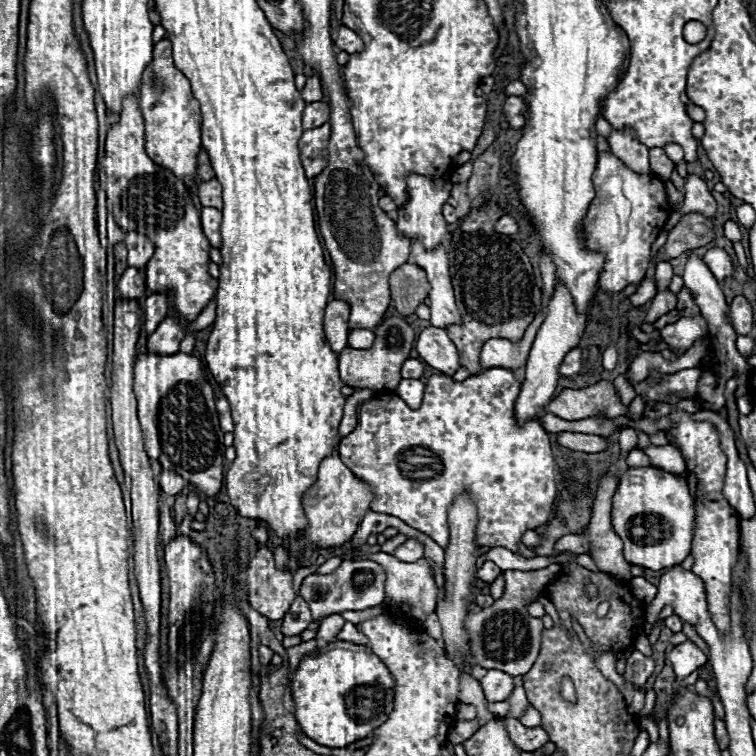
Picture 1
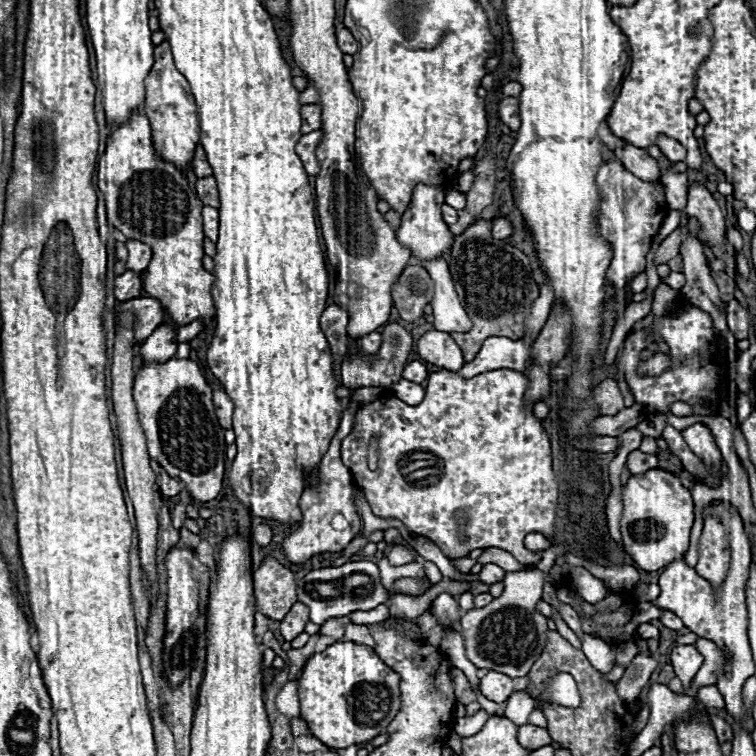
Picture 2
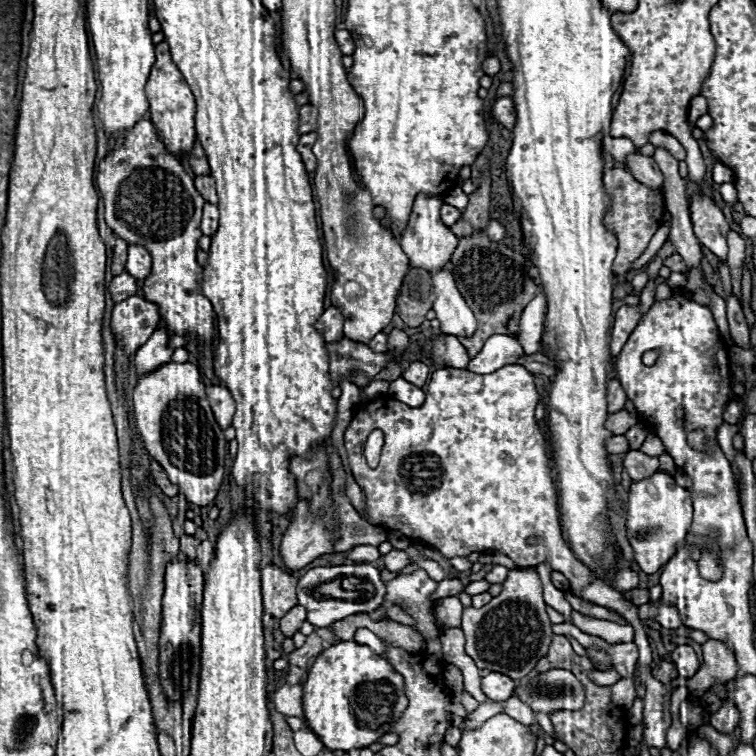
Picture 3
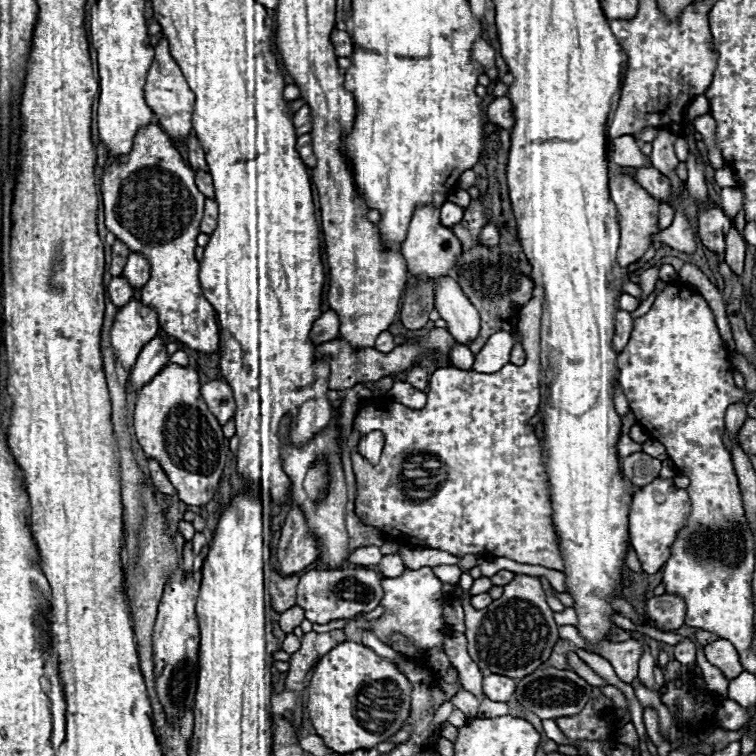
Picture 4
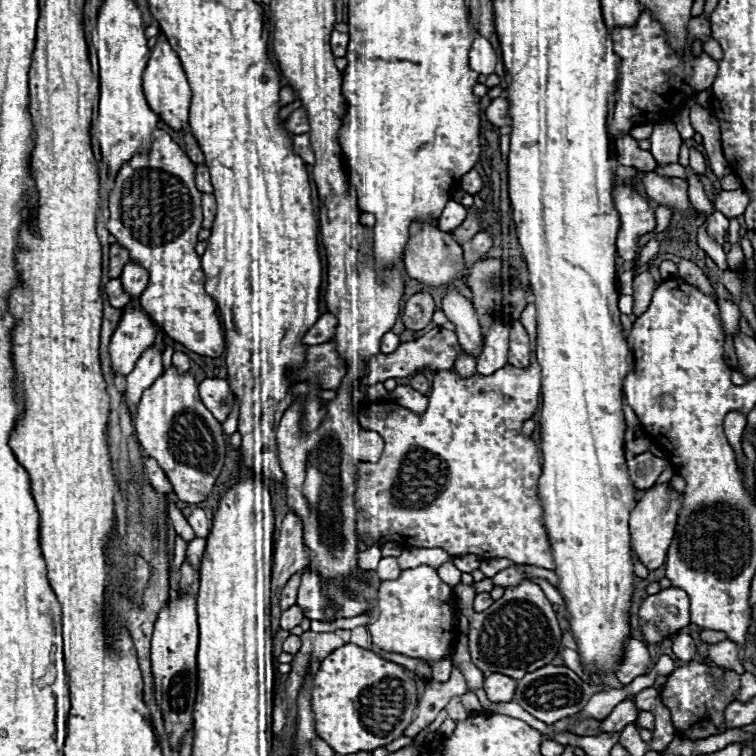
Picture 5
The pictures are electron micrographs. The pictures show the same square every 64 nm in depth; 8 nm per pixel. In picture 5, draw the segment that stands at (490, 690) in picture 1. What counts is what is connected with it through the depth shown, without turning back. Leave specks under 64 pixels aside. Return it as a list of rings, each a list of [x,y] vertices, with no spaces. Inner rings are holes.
[[[490,674],[484,680],[484,690],[490,702],[510,702],[516,690],[516,680],[504,674]]]

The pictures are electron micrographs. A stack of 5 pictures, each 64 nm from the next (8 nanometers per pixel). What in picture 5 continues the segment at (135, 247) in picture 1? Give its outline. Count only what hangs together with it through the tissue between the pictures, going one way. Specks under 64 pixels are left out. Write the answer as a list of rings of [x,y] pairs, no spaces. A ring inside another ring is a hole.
[[[130,262],[124,266],[120,280],[122,280],[122,286],[124,286],[126,294],[130,296],[130,300],[138,300],[148,284],[148,274],[144,272],[144,268]]]

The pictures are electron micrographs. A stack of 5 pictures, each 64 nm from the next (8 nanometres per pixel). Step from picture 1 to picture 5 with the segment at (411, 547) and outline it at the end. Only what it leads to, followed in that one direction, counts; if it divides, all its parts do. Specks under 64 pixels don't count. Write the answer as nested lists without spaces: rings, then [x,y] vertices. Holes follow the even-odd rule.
[[[388,556],[388,558],[382,558],[378,568],[376,568],[376,574],[380,580],[396,580],[396,576],[400,576],[400,568],[398,568],[398,562],[396,558]]]

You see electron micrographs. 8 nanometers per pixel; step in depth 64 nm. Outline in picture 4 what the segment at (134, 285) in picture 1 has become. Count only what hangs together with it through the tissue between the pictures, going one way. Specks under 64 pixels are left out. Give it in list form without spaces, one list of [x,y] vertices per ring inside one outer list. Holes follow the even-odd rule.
[[[118,276],[118,278],[112,278],[112,282],[108,284],[108,296],[110,296],[110,300],[114,302],[114,306],[124,306],[132,296],[134,296],[134,290],[130,288],[130,284],[122,278],[122,276]]]

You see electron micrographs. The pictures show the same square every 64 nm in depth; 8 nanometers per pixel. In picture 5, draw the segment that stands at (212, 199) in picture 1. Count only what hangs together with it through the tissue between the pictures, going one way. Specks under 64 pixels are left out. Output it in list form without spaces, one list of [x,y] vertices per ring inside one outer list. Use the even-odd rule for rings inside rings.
[[[198,164],[198,166],[196,166],[196,186],[200,188],[200,192],[212,194],[212,184],[210,184],[210,174],[208,174],[208,168],[206,168],[204,164]]]

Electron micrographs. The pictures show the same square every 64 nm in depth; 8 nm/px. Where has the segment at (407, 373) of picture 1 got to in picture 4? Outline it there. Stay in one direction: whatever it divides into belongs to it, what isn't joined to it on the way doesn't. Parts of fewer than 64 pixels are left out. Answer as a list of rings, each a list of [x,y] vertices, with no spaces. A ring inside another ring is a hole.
[[[416,366],[416,368],[412,368],[406,376],[408,376],[408,382],[410,382],[416,390],[426,390],[426,386],[428,386],[428,372],[426,372],[426,368]]]

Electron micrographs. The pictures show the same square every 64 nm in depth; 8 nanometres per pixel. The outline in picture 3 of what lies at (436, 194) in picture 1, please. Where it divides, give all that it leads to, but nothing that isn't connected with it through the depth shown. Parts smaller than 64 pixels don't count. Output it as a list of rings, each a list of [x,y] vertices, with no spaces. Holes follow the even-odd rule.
[[[420,194],[414,200],[414,208],[408,218],[408,226],[400,238],[400,246],[402,246],[404,254],[410,258],[412,268],[422,268],[428,272],[442,270],[442,268],[446,268],[452,252],[458,246],[458,238],[440,220],[440,204],[444,204],[442,198],[432,198],[432,196],[424,196],[424,194]]]

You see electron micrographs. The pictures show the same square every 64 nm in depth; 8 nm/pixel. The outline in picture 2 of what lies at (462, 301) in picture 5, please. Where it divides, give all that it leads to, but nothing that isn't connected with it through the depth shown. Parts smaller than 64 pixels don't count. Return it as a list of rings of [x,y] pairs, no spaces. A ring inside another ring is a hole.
[[[440,258],[424,262],[424,268],[430,272],[434,282],[434,298],[430,302],[434,310],[434,328],[440,332],[468,332],[472,328],[472,320],[460,304],[446,260]]]

